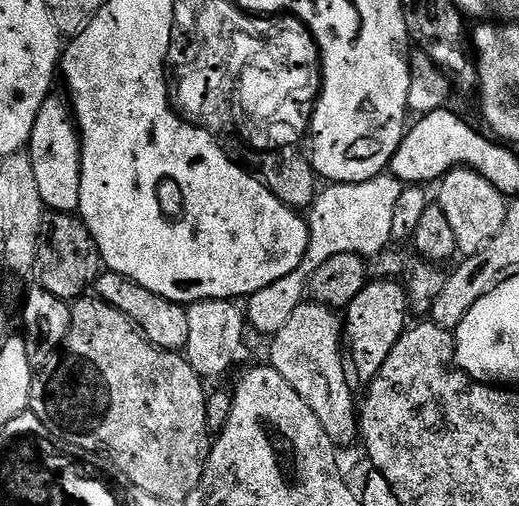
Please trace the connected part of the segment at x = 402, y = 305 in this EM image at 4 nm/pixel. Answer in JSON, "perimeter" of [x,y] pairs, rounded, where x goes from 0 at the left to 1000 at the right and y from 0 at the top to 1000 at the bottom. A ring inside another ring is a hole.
{"perimeter":[[[755,551],[707,557],[705,567],[686,579],[686,595],[678,595],[663,611],[663,678],[671,688],[671,709],[678,719],[680,739],[688,747],[692,741],[699,759],[713,759],[724,737],[732,737],[740,713],[748,713],[748,698],[755,698],[763,674],[771,674],[771,666],[784,654],[782,623],[790,621],[780,565]]]}

